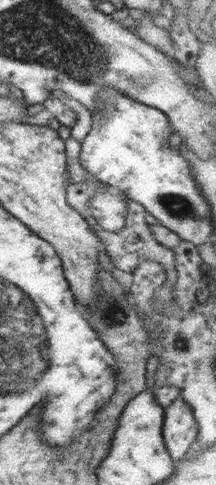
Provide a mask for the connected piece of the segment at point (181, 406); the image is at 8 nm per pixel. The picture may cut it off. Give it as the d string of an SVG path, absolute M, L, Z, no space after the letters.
M175 399L164 410L162 435L168 453L175 462L185 456L189 446L198 438L192 408L183 399Z

